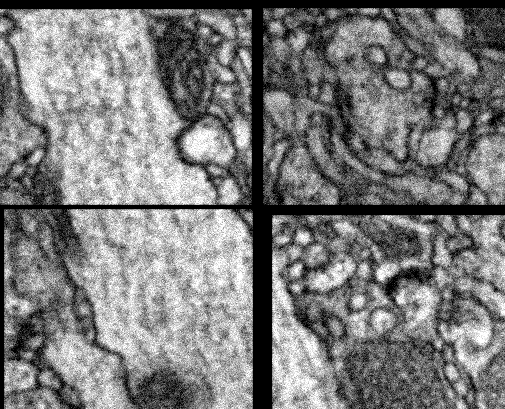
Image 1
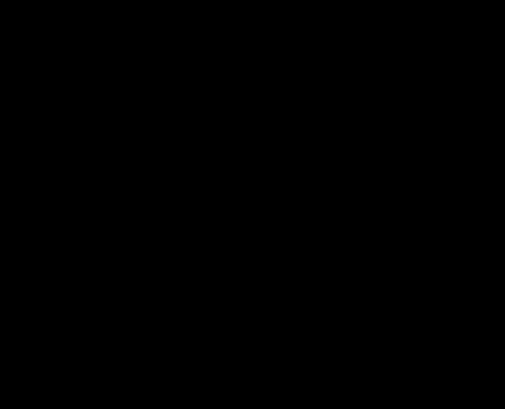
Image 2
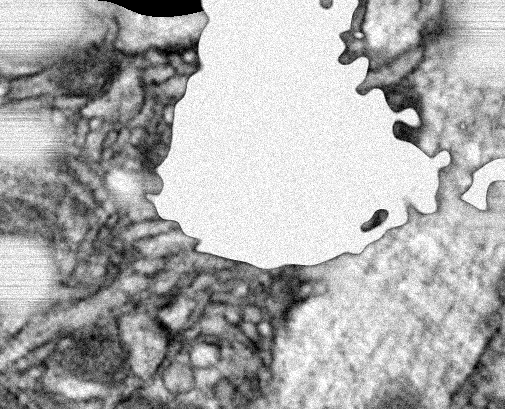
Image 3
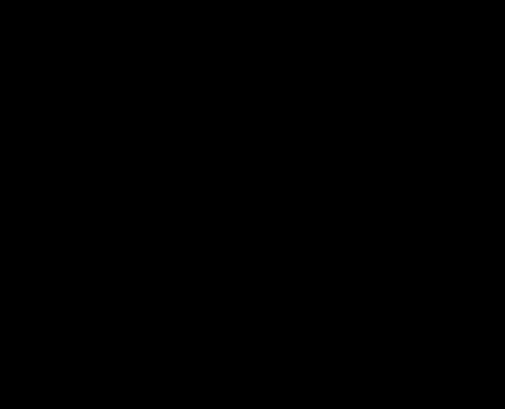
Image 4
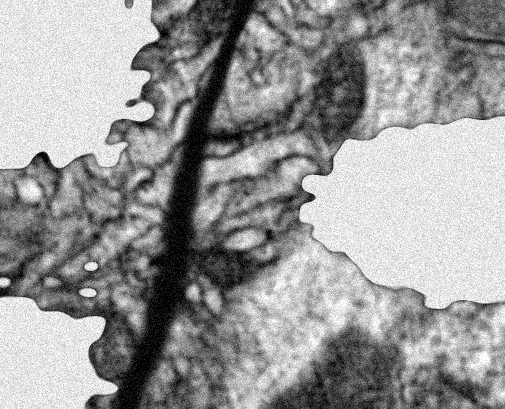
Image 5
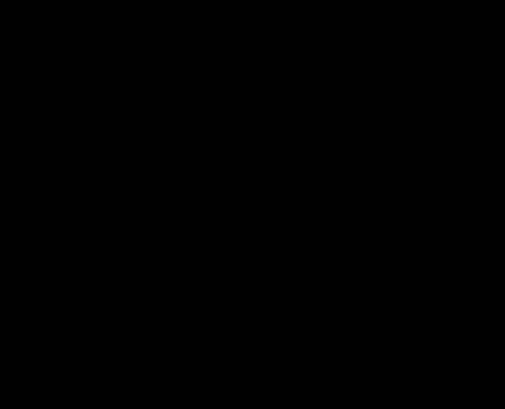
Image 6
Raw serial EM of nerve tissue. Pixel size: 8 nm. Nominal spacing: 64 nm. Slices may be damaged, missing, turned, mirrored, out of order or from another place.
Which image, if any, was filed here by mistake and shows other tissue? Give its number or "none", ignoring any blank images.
none

